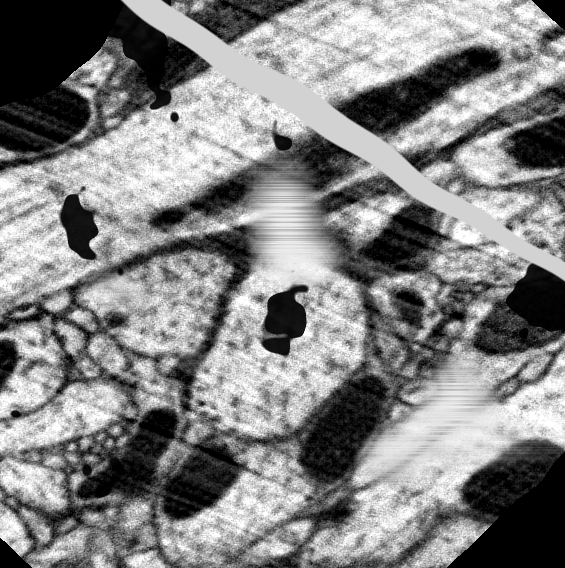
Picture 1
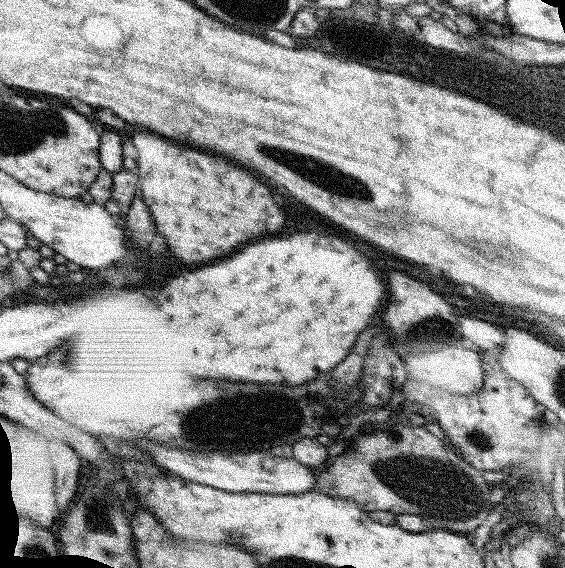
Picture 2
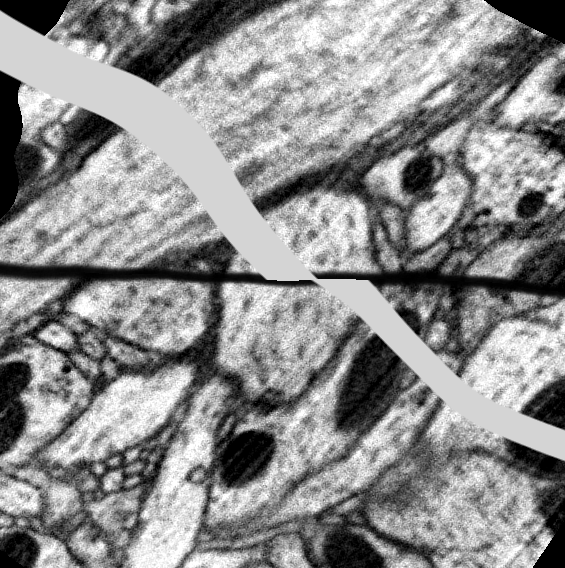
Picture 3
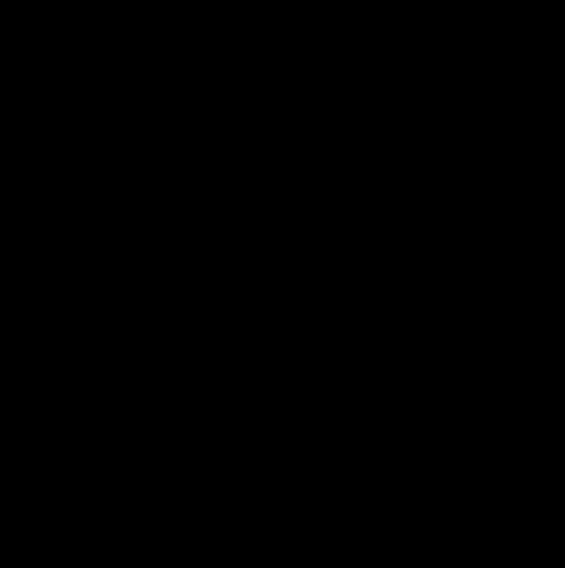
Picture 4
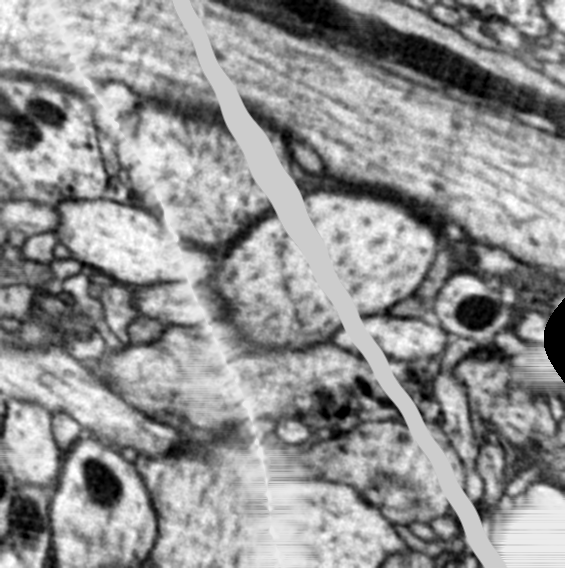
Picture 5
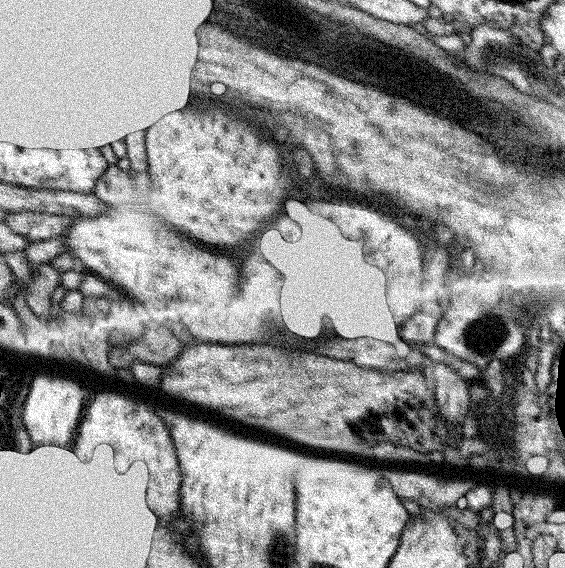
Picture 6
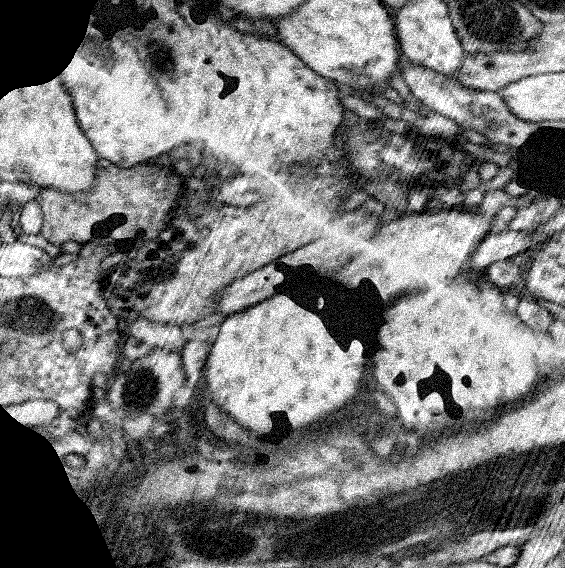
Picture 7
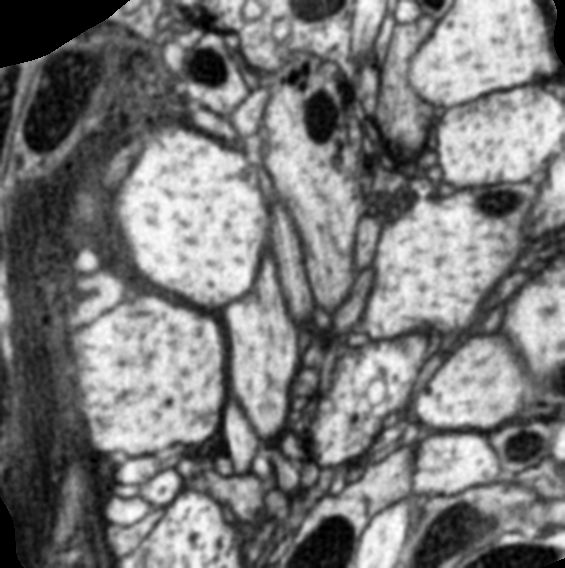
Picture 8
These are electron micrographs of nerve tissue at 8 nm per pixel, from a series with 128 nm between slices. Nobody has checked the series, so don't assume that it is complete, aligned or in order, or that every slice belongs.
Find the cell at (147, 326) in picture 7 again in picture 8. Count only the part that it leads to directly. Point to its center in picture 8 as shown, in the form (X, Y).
(244, 118)

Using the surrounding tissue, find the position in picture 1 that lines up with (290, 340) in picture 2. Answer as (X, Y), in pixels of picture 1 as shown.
(317, 332)

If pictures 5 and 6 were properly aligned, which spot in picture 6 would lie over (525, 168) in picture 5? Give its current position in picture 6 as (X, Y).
(501, 189)

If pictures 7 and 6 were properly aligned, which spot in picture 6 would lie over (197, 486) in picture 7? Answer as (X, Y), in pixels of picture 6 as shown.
(498, 209)

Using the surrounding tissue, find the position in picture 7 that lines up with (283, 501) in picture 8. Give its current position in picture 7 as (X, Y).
(519, 201)

